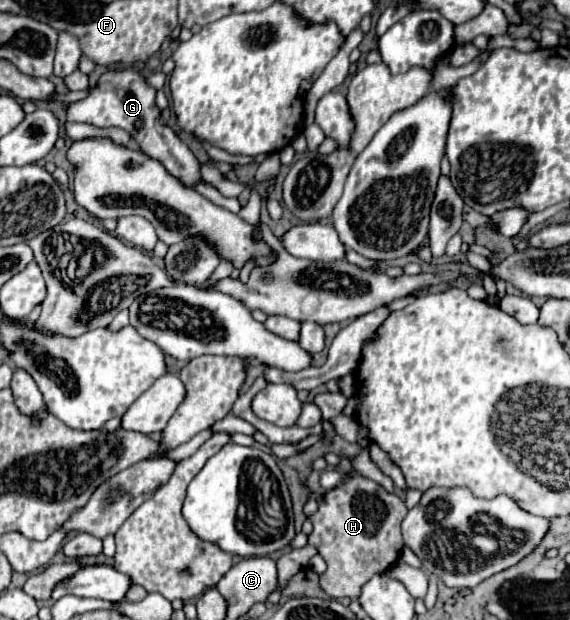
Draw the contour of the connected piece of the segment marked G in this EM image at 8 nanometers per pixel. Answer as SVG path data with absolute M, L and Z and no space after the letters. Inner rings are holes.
M119 65L115 69L105 71L99 77L97 85L89 89L89 95L85 99L67 103L67 121L89 123L95 127L121 127L129 131L133 139L141 145L143 153L159 159L165 165L165 169L171 175L179 177L185 185L193 185L193 181L199 179L199 161L169 127L161 125L161 111L155 105L155 95L157 89L147 85L145 75L139 69Z

